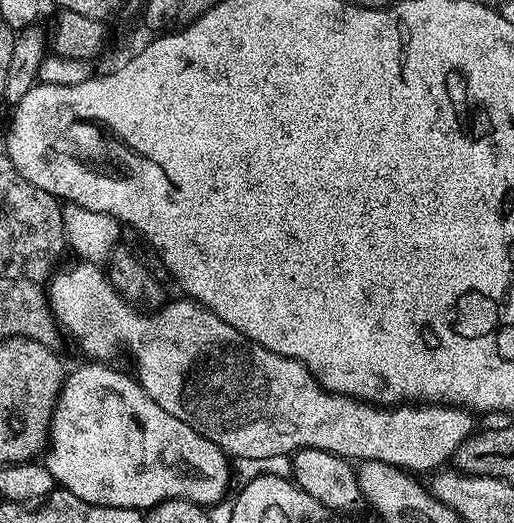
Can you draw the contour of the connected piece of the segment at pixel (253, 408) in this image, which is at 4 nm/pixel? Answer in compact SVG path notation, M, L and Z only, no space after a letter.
M85 262L73 263L68 265L67 268L65 266L59 267L48 281L50 311L53 312L55 321L60 325L61 331L65 335L67 332L74 339L75 346L82 348L86 358L94 362L109 361L111 359L109 356L117 354L118 344L123 344L130 351L131 358L134 359L133 375L136 377L138 385L148 394L148 398L152 398L152 402L156 402L156 406L168 410L168 414L172 414L172 418L180 418L180 422L192 426L192 430L196 430L204 438L211 440L217 448L222 449L226 453L227 457L233 459L271 458L273 455L290 456L301 448L315 448L316 450L328 451L334 455L342 456L343 459L351 462L379 460L397 468L405 468L411 474L423 474L422 472L430 474L435 470L441 469L445 465L442 463L445 460L447 463L453 457L455 450L475 431L475 413L461 406L453 404L427 404L425 402L407 402L393 406L379 406L377 404L368 404L364 400L354 400L351 396L341 396L335 392L330 392L327 388L321 388L318 385L318 379L299 360L289 360L272 350L261 348L259 344L254 344L244 334L240 334L240 330L228 326L228 322L216 318L216 314L212 314L208 309L202 307L201 304L197 304L195 300L189 298L181 298L182 300L167 299L162 307L157 310L139 310L131 306L111 286L105 271L99 265L87 264Z

